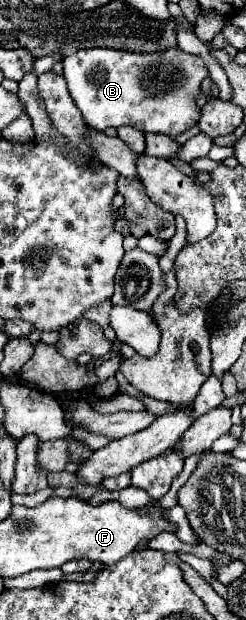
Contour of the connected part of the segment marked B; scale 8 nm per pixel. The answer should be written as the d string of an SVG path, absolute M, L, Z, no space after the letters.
M107 48L77 50L63 58L65 80L73 102L87 126L105 130L107 126L133 126L141 132L177 136L197 124L201 110L195 106L199 86L209 76L201 58L171 48L165 54L135 54Z

